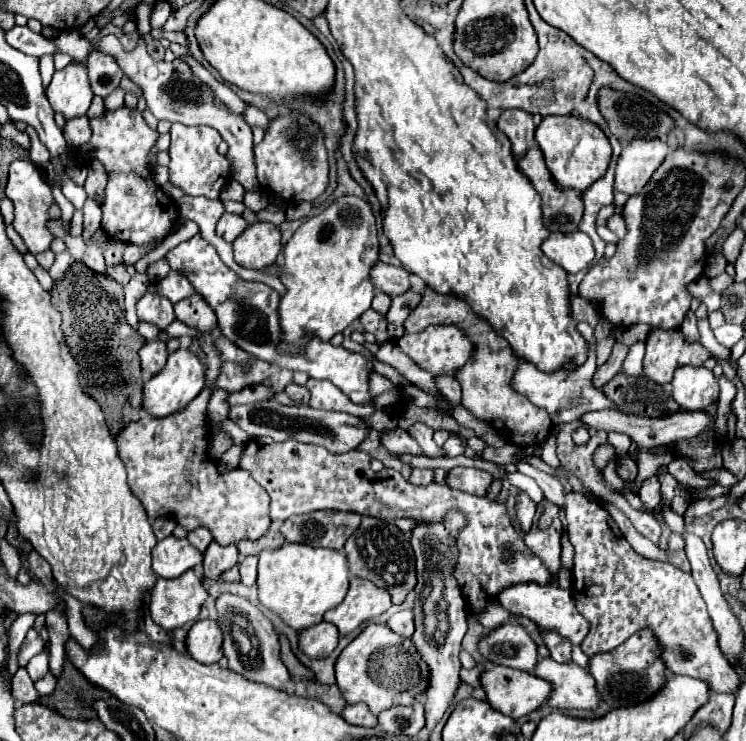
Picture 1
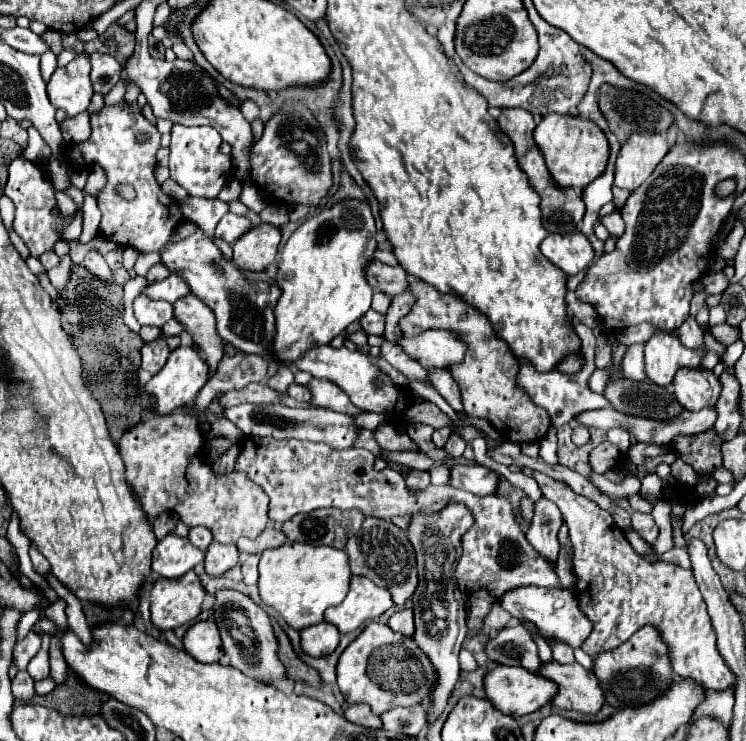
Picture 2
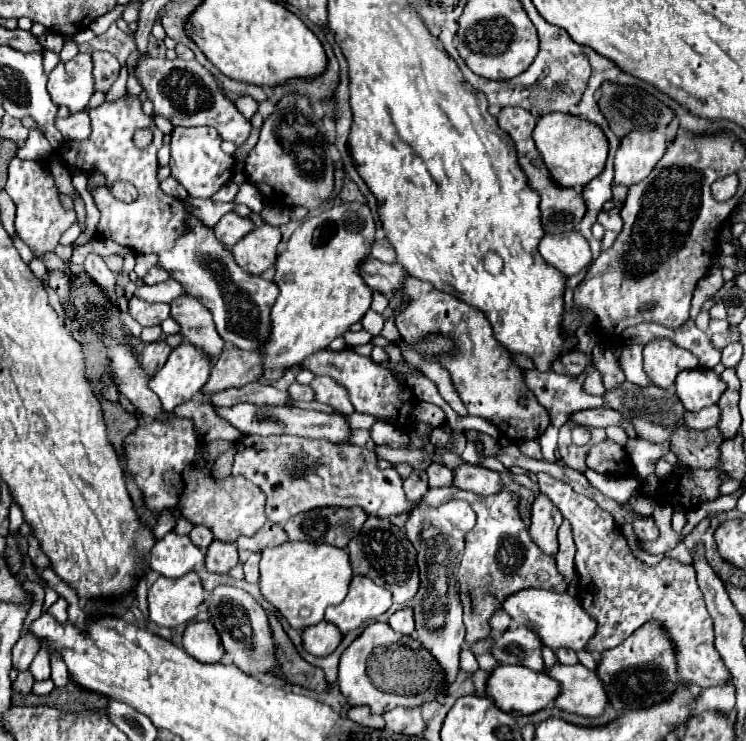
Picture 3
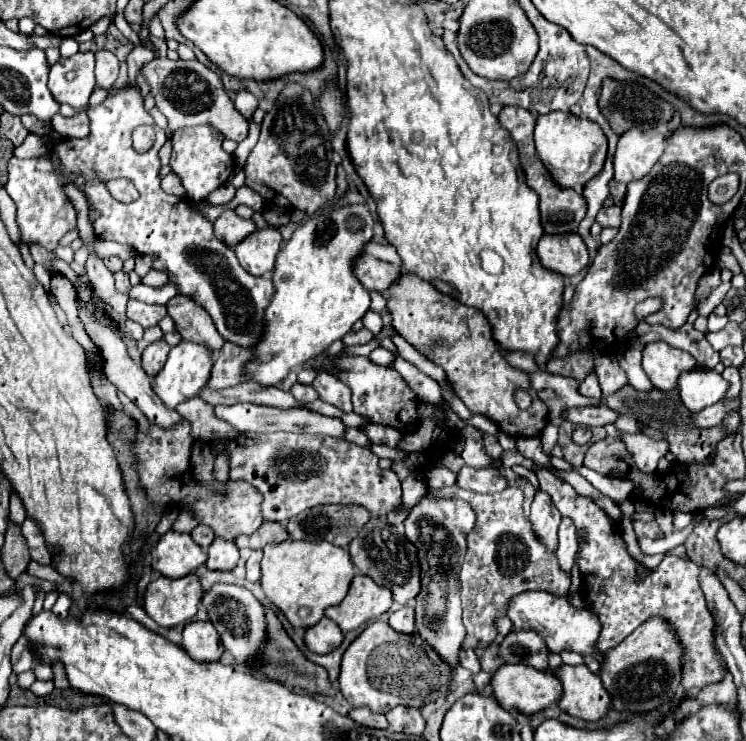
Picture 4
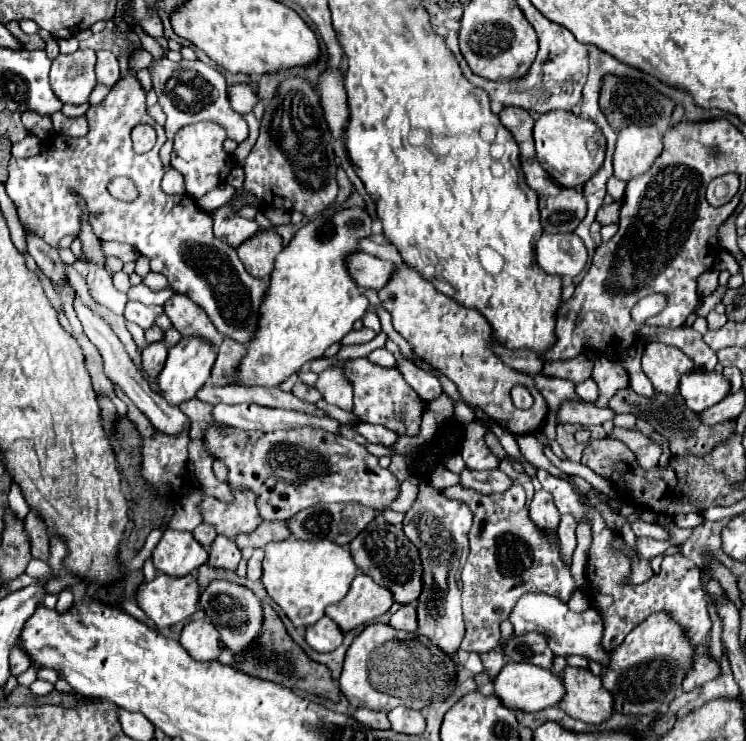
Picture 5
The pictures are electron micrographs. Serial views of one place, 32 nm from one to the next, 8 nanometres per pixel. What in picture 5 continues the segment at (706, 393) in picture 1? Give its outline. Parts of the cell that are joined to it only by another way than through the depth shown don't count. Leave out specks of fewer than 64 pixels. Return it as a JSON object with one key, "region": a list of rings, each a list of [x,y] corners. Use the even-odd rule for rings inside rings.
{"region":[[[690,372],[680,380],[680,394],[694,412],[704,412],[706,408],[718,404],[730,394],[728,380],[718,372]]]}

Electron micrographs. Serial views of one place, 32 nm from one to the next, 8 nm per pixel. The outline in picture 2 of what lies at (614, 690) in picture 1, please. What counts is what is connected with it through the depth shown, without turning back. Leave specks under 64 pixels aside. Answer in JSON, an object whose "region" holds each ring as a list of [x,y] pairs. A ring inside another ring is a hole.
{"region":[[[650,624],[636,630],[618,648],[602,652],[594,660],[594,674],[600,680],[606,702],[616,710],[650,704],[664,696],[674,682],[672,664],[668,664],[668,646],[664,644],[664,640],[660,640],[660,632],[656,632],[656,628],[652,628]]]}

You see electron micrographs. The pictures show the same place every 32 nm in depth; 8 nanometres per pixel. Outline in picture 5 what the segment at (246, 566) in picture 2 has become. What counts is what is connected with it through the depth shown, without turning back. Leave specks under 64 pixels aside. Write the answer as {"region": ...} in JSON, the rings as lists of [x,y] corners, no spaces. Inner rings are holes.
{"region":[[[256,548],[252,558],[248,560],[248,578],[250,580],[260,580],[260,576],[262,576],[262,558],[264,558],[264,550]]]}

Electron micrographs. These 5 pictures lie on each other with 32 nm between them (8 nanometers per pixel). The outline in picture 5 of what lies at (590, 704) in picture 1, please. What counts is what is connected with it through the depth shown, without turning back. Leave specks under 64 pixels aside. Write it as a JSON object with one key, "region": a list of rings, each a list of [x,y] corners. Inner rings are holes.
{"region":[[[566,668],[566,696],[558,704],[568,716],[586,724],[602,724],[614,714],[612,694],[602,686],[602,680],[590,670]]]}

